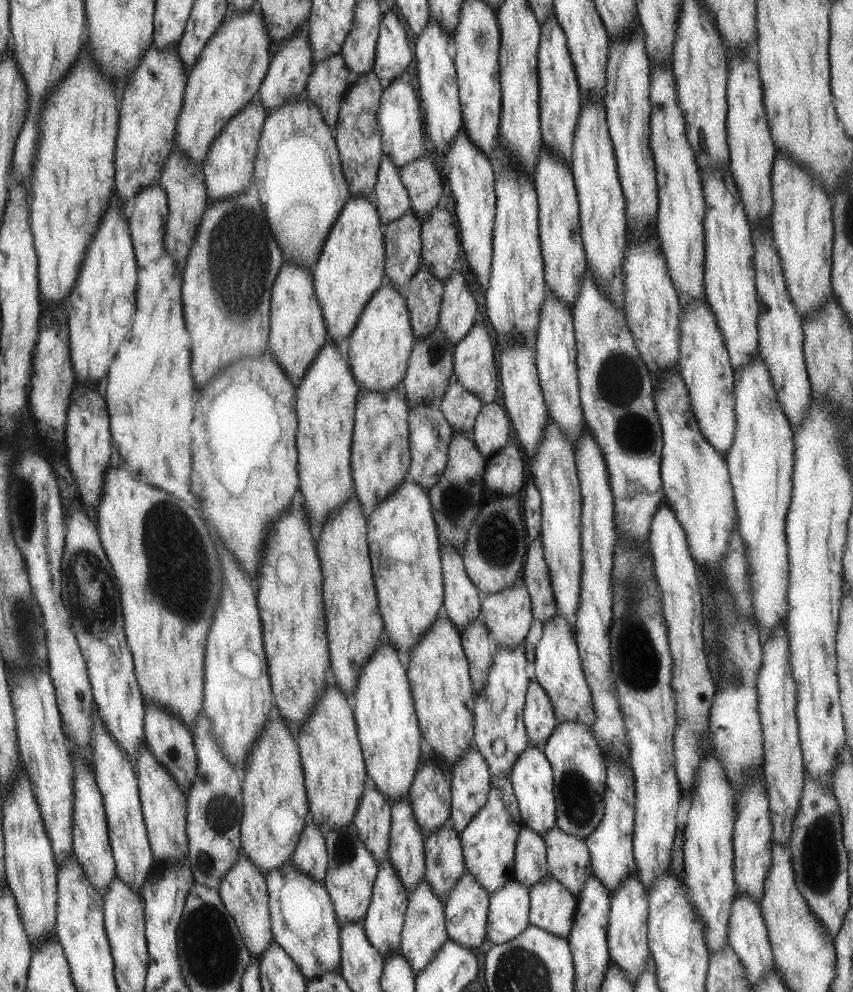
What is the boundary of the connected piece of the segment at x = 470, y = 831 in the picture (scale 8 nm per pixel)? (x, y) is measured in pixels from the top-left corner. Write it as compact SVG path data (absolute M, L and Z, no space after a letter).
M491 775L484 804L458 833L464 868L488 894L499 889L505 881L514 879L512 876L514 843L520 826L516 799L507 776Z

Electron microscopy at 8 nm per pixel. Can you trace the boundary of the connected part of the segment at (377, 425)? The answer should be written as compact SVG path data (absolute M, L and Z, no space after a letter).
M401 386L389 391L361 390L354 409L352 444L350 449L351 479L354 493L367 515L372 507L388 496L407 477L410 453L408 450L408 410Z

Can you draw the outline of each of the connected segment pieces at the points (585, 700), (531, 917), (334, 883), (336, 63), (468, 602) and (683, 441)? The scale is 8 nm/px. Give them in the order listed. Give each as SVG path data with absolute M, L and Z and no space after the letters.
M557 610L550 620L542 624L541 638L537 646L530 651L530 657L535 664L535 681L550 699L555 719L559 723L578 721L591 727L595 716L574 640L574 628Z
M547 871L528 887L528 924L565 939L574 916L576 898Z
M352 823L332 827L324 836L324 846L327 856L327 871L322 884L329 896L336 915L337 924L363 920L369 900L370 891L375 879L376 859L363 842Z
M339 53L313 64L312 72L307 78L304 90L308 99L321 110L332 133L338 116L339 102L348 90L351 78L352 75Z
M440 544L443 597L441 610L459 631L479 617L481 594L469 581L459 550Z
M675 368L664 370L652 388L654 410L661 428L663 498L685 532L688 550L694 562L716 575L730 531L736 522L725 460L701 436L689 406L689 392Z

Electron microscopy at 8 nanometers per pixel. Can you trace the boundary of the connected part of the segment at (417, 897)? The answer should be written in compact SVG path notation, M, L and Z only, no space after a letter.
M424 878L407 894L398 950L409 964L414 976L428 964L436 952L439 951L440 946L449 939L444 924L442 902L443 900L431 891L430 885Z

